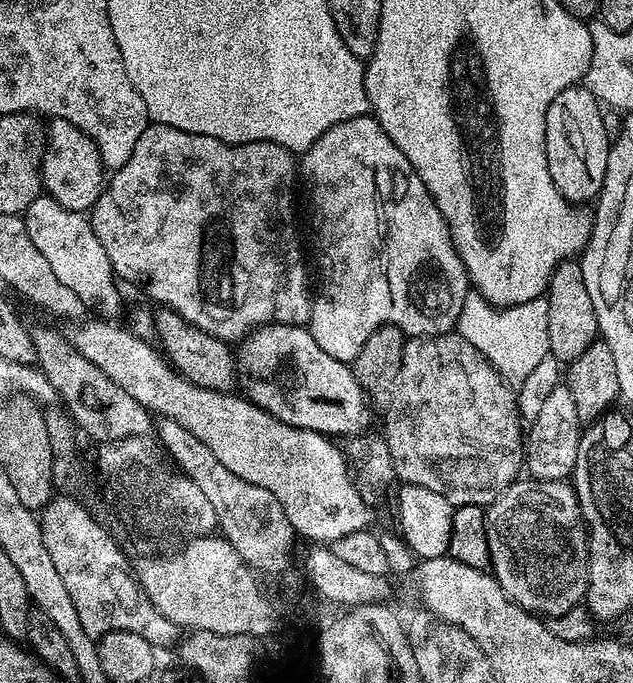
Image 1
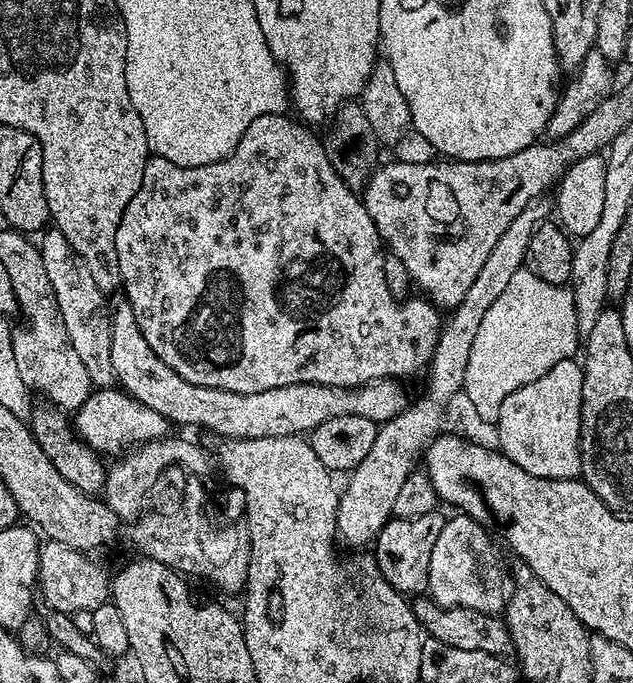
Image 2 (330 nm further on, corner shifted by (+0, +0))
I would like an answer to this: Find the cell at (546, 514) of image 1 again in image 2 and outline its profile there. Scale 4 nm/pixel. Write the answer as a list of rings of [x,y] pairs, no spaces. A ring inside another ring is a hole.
[[[452,514],[456,516],[448,516],[445,519],[444,525],[442,526],[442,534],[438,534],[438,542],[434,542],[434,554],[430,554],[430,574],[428,575],[428,591],[427,595],[431,599],[435,600],[437,604],[440,604],[444,608],[469,608],[470,610],[478,610],[479,612],[485,612],[491,616],[503,613],[508,603],[509,589],[506,587],[506,564],[500,561],[500,552],[496,549],[497,541],[491,540],[489,529],[485,528],[484,525],[480,524],[474,518],[465,516],[463,514]]]

